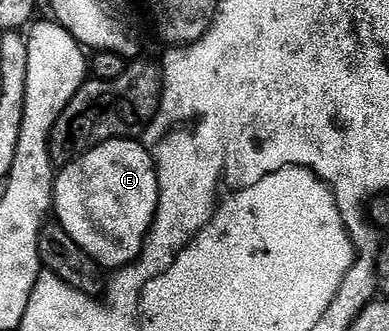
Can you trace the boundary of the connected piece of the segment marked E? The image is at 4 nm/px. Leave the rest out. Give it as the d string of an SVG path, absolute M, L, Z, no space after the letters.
M132 137L111 139L99 143L85 155L77 155L71 163L59 168L56 184L52 186L55 222L86 252L93 264L100 266L101 263L111 269L123 269L139 259L159 208L160 186L152 152L143 142Z

